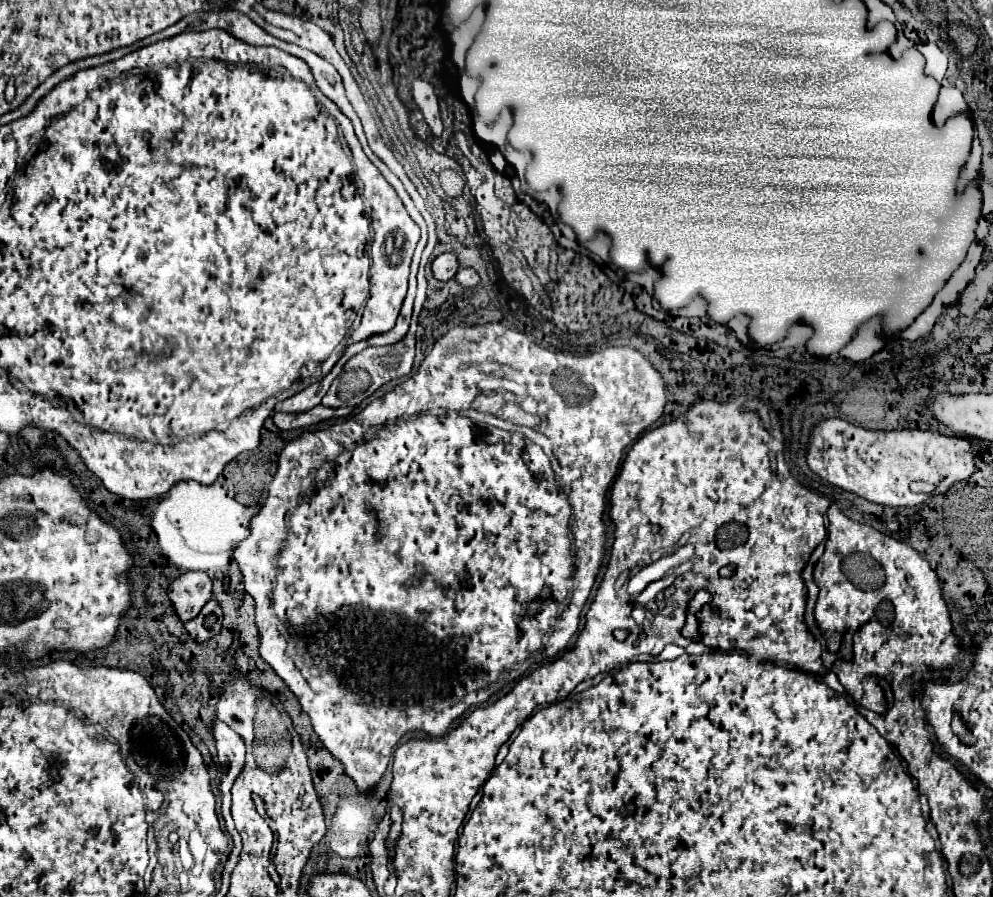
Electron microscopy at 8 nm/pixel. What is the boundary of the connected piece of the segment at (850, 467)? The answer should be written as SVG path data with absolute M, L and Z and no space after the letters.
M840 418L824 420L812 430L806 460L810 470L830 484L890 508L916 506L926 500L924 494L910 490L910 482L932 482L938 486L934 494L944 494L954 482L968 480L976 470L972 444L966 438L922 430L874 432Z

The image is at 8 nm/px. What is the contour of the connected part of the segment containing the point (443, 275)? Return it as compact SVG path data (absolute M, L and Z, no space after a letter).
M440 254L434 262L432 262L432 272L438 280L442 282L448 282L456 276L460 264L458 264L458 258L454 254Z

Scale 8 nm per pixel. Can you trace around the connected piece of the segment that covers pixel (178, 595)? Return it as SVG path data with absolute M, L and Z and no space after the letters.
M186 572L172 582L168 596L180 620L188 622L196 618L202 606L212 598L212 580L206 572Z

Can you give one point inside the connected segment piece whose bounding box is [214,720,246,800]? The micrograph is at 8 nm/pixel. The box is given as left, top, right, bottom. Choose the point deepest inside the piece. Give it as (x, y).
(231, 750)

